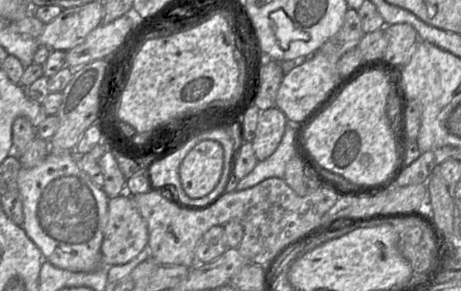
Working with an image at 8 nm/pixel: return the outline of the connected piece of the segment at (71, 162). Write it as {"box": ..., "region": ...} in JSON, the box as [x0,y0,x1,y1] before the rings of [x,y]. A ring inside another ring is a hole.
{"box":[17,153,108,272],"region":[[[50,153],[45,161],[33,168],[21,168],[17,178],[23,202],[23,228],[39,247],[44,259],[54,266],[72,272],[92,272],[101,265],[101,246],[108,220],[108,200],[104,190],[94,184],[81,169],[74,153]]]}

